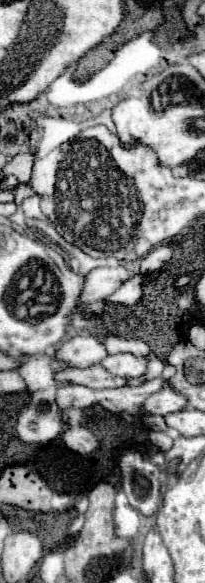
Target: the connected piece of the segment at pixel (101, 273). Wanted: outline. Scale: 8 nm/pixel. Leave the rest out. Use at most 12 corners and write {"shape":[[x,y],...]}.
{"shape":[[123,265],[87,275],[79,315],[99,315],[105,299],[135,273]]}

